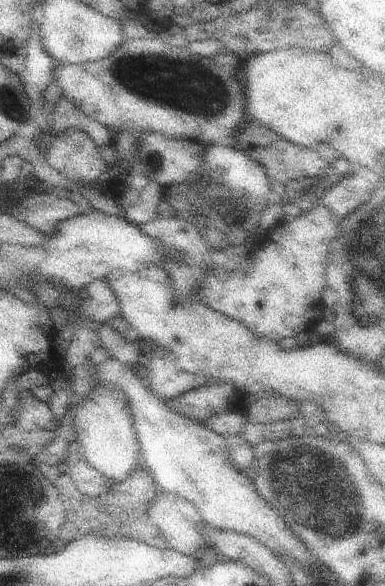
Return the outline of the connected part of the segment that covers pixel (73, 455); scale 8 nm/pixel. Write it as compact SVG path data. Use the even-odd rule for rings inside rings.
M76 439L68 445L64 464L67 465L67 474L74 481L75 487L86 496L97 497L105 493L114 482L88 464Z

